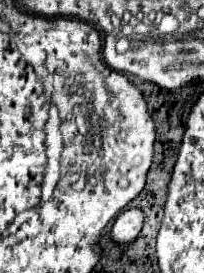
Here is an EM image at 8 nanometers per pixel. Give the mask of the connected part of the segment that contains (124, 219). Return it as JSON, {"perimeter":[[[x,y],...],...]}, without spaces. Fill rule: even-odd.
{"perimeter":[[[129,208],[119,214],[119,218],[113,224],[111,236],[115,242],[133,242],[145,222],[145,214],[141,208]]]}

